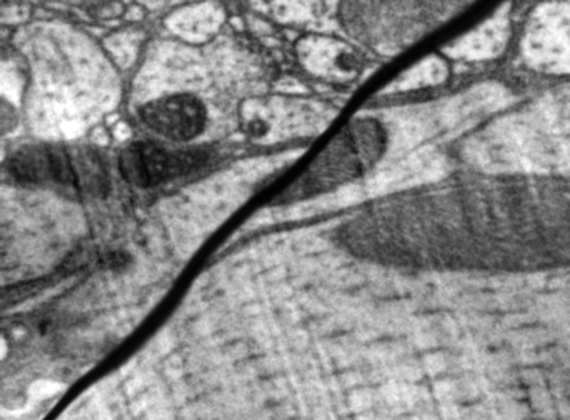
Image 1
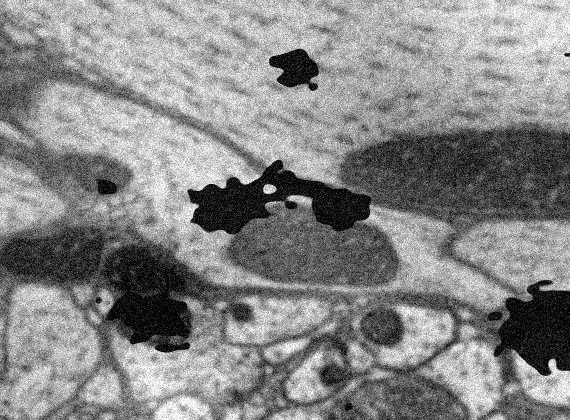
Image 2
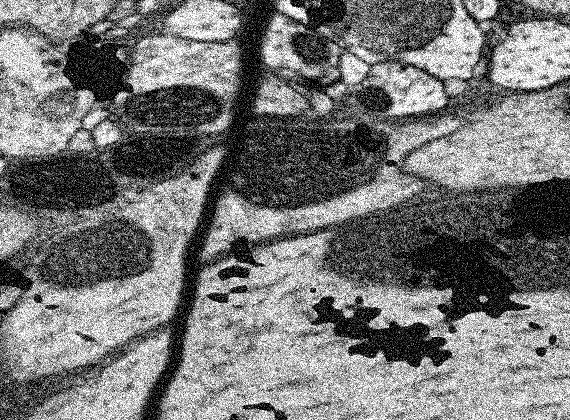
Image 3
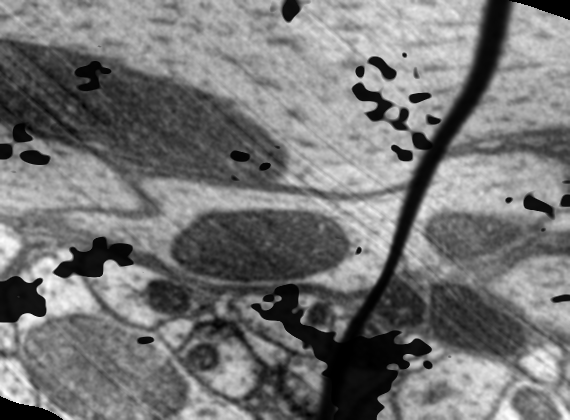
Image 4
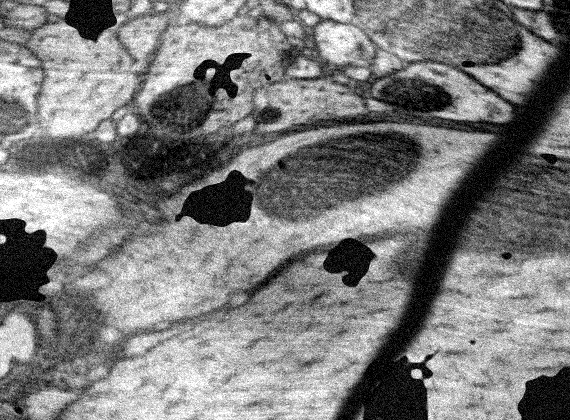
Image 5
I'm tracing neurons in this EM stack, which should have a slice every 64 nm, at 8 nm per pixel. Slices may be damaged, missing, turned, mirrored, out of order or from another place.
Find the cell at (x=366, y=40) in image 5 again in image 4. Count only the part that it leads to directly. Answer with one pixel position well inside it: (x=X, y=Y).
(x=215, y=353)

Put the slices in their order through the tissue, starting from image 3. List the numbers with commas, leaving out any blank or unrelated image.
3, 4, 2, 1, 5

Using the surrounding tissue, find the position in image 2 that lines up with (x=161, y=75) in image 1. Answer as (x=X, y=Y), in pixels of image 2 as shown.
(x=148, y=365)

